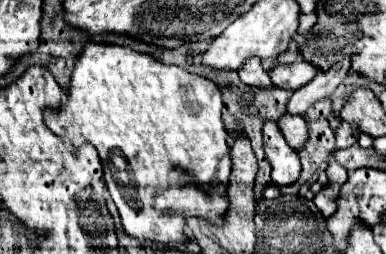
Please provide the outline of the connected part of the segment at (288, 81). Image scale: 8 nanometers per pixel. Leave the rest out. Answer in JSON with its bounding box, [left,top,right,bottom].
[270,62,318,90]

